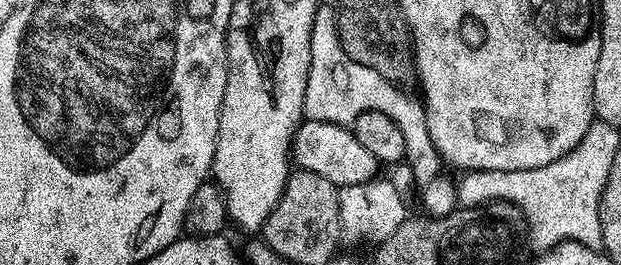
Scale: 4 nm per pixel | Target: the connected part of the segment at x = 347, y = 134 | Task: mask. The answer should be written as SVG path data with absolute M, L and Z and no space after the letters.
M302 121L291 139L291 162L294 167L315 172L315 176L323 176L323 180L331 180L331 184L339 188L369 182L379 174L375 156L355 140L352 129L330 122Z

